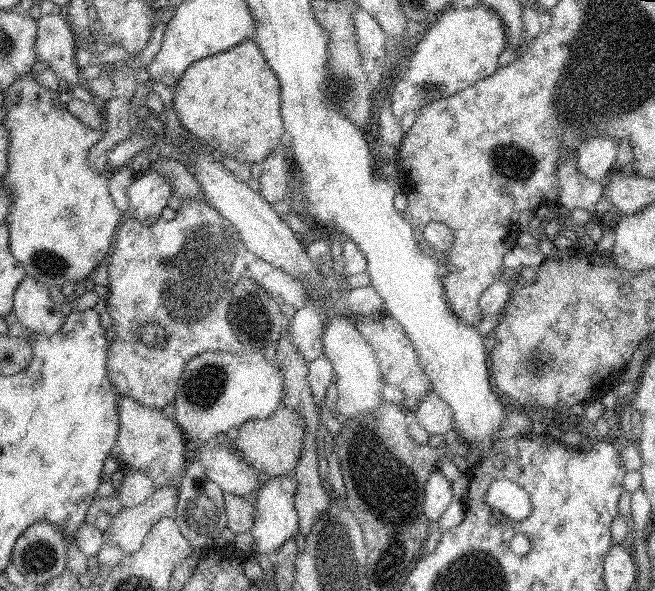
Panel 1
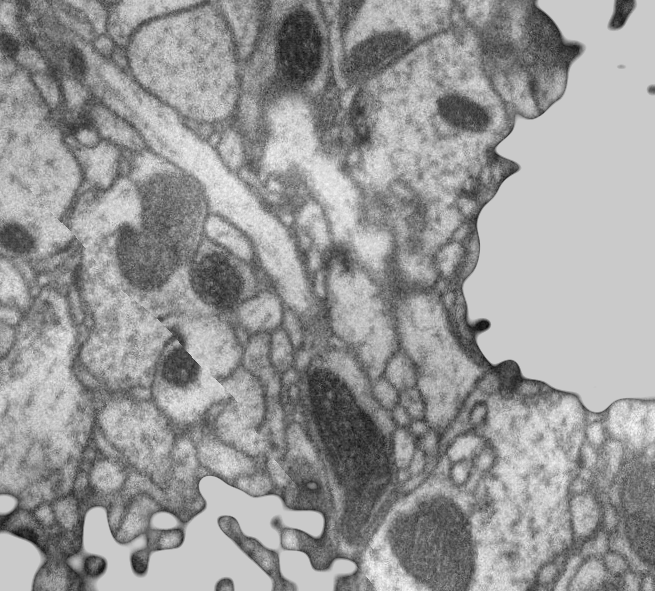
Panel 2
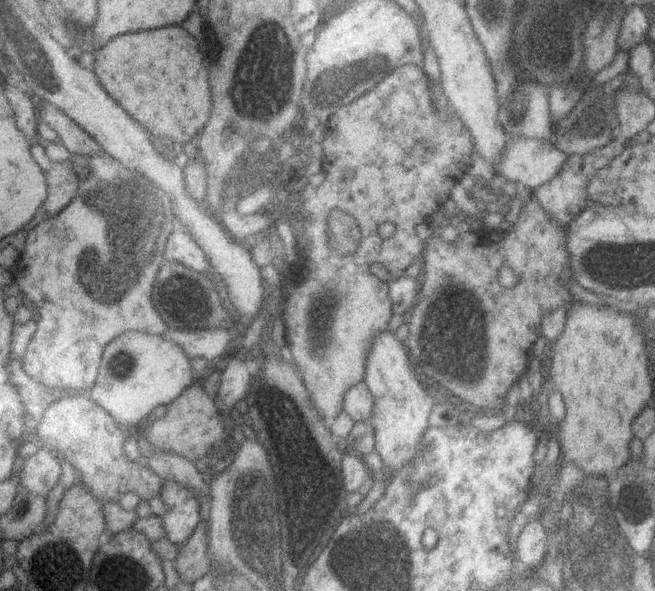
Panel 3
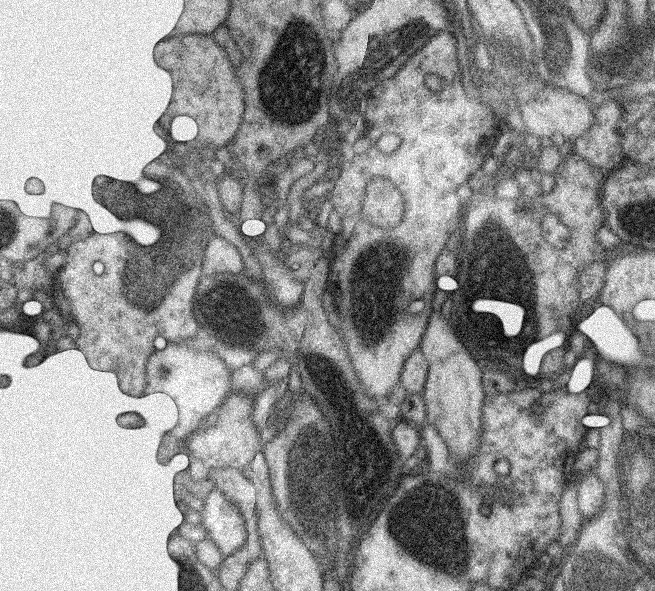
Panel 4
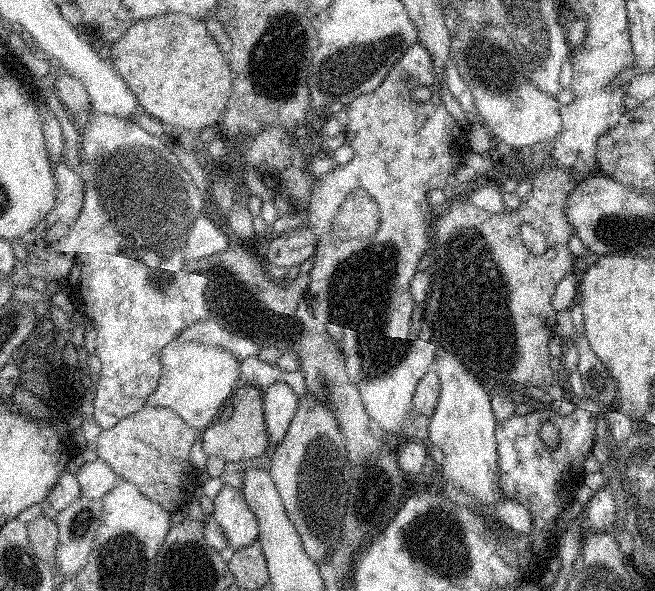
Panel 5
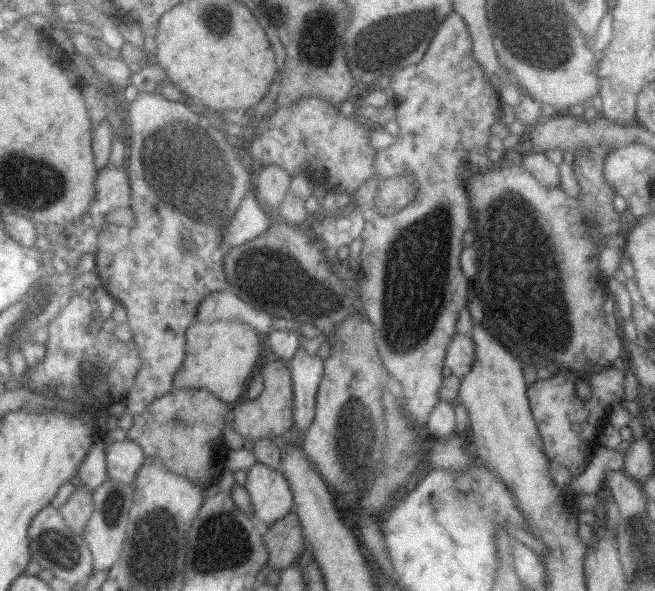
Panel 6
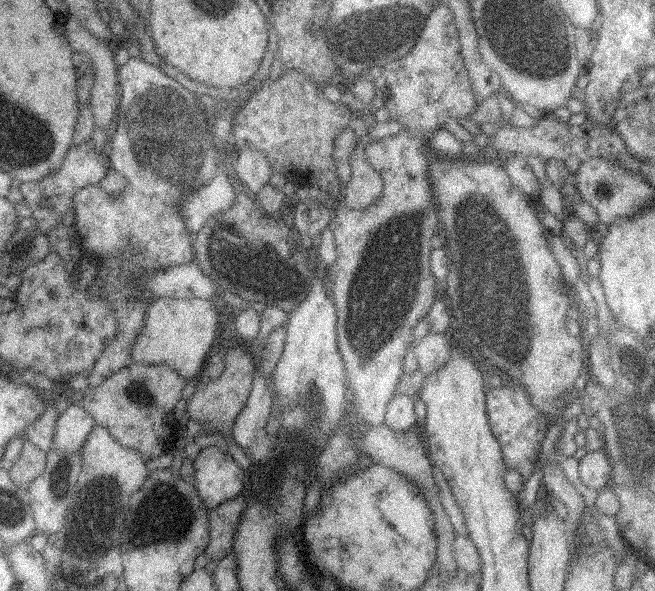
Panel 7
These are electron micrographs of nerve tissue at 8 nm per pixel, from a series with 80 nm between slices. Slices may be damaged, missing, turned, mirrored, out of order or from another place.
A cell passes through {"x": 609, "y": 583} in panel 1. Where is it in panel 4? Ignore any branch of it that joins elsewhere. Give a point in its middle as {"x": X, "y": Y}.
{"x": 590, "y": 495}

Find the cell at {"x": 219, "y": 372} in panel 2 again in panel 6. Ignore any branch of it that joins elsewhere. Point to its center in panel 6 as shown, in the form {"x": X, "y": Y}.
{"x": 220, "y": 356}

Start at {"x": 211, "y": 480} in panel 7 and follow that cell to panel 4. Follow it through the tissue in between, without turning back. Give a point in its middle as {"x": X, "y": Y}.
{"x": 221, "y": 520}

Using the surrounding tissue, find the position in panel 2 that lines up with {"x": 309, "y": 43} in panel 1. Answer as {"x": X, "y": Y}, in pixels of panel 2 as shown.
{"x": 263, "y": 0}

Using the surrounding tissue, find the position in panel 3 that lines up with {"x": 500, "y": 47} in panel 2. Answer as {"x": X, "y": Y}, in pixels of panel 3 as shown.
{"x": 471, "y": 78}

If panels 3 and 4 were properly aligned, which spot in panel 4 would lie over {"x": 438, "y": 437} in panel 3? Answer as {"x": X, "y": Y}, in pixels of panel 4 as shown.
{"x": 494, "y": 400}

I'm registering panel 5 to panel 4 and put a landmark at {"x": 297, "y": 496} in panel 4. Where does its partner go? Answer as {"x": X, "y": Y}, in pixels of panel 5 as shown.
{"x": 308, "y": 516}

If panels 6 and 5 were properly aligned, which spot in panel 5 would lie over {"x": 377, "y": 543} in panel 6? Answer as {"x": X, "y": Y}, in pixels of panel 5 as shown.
{"x": 336, "y": 576}

